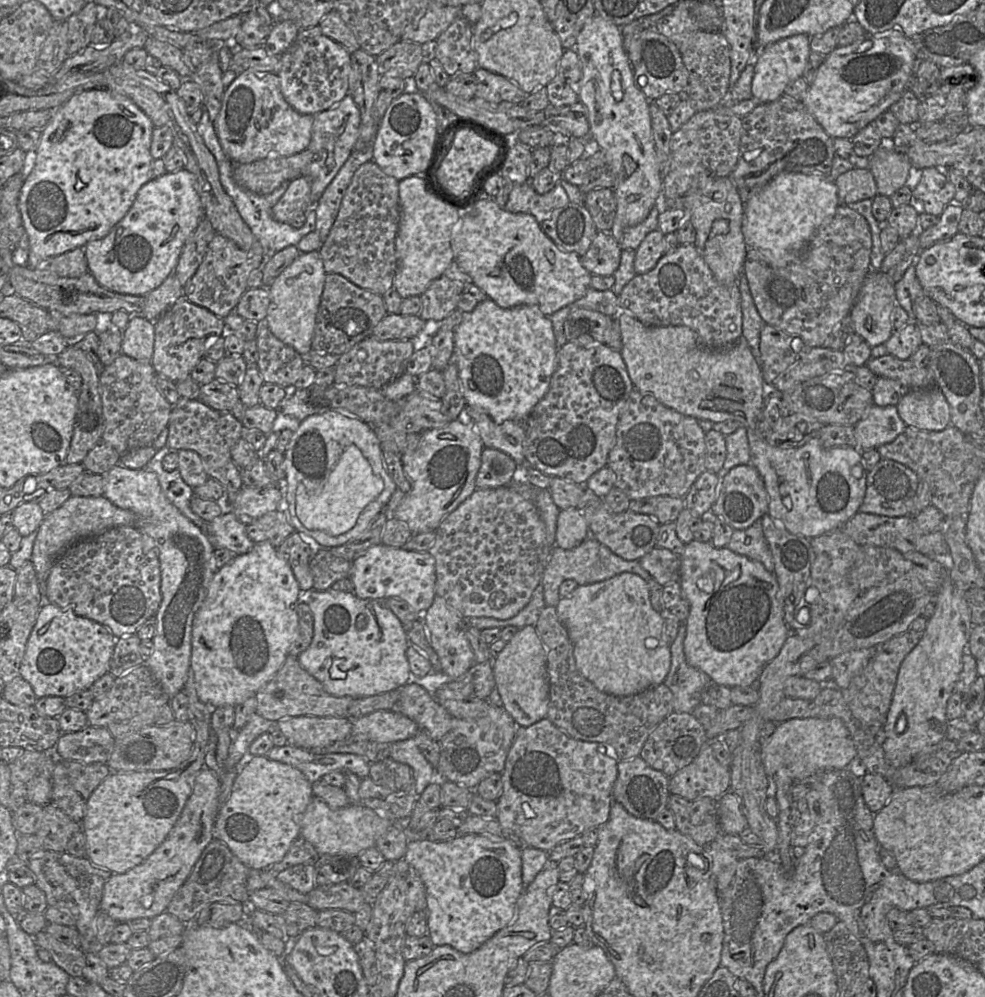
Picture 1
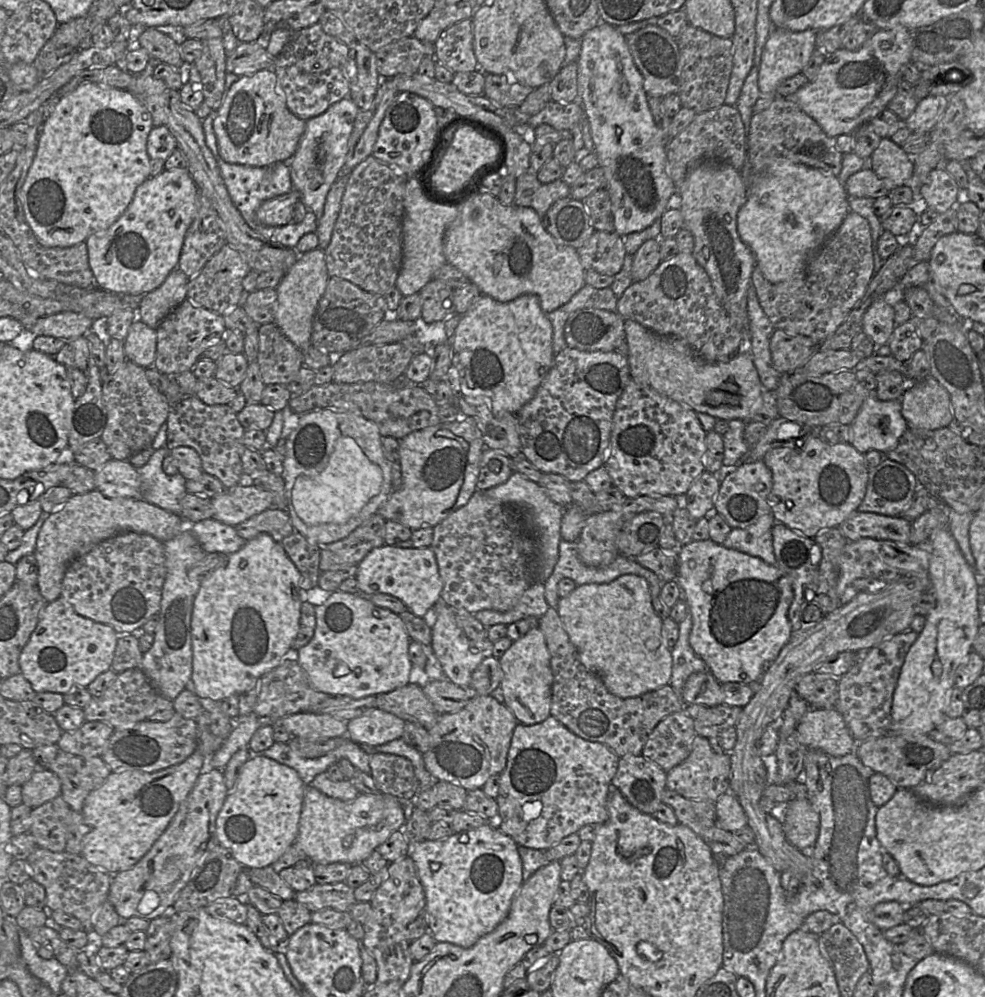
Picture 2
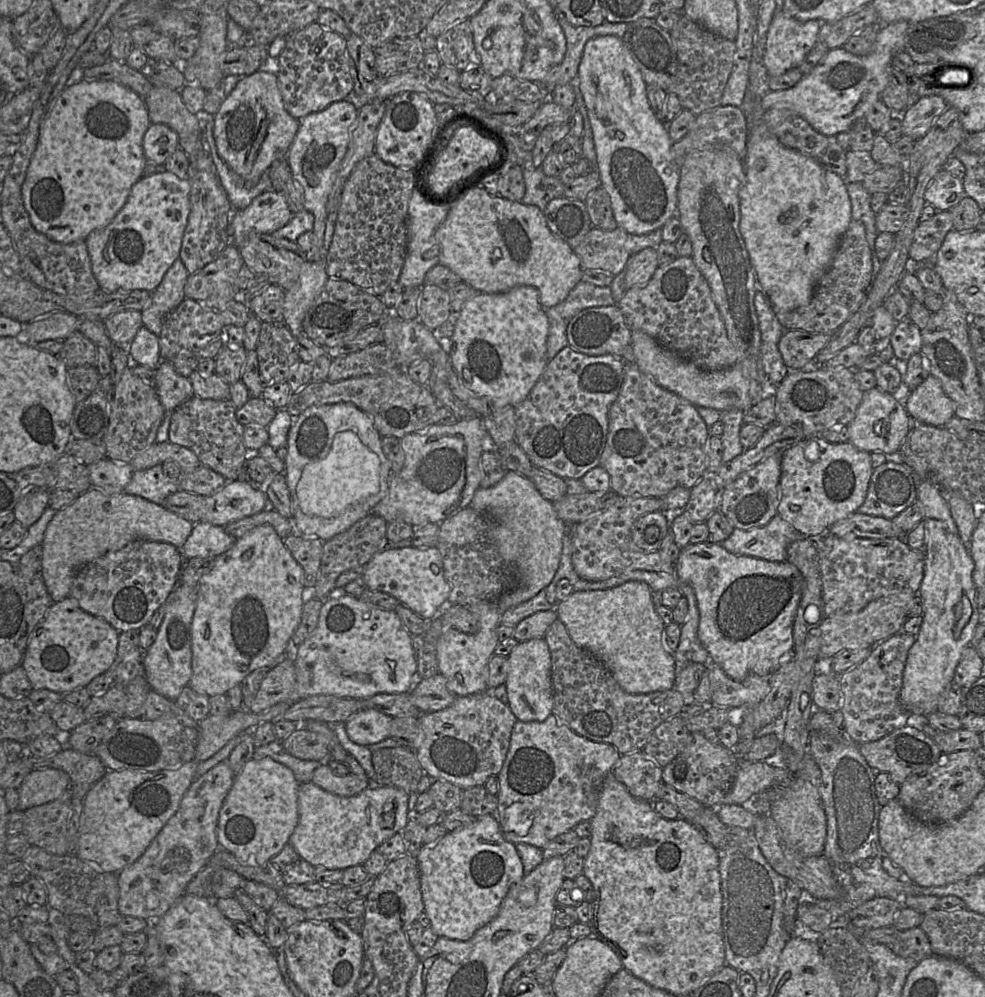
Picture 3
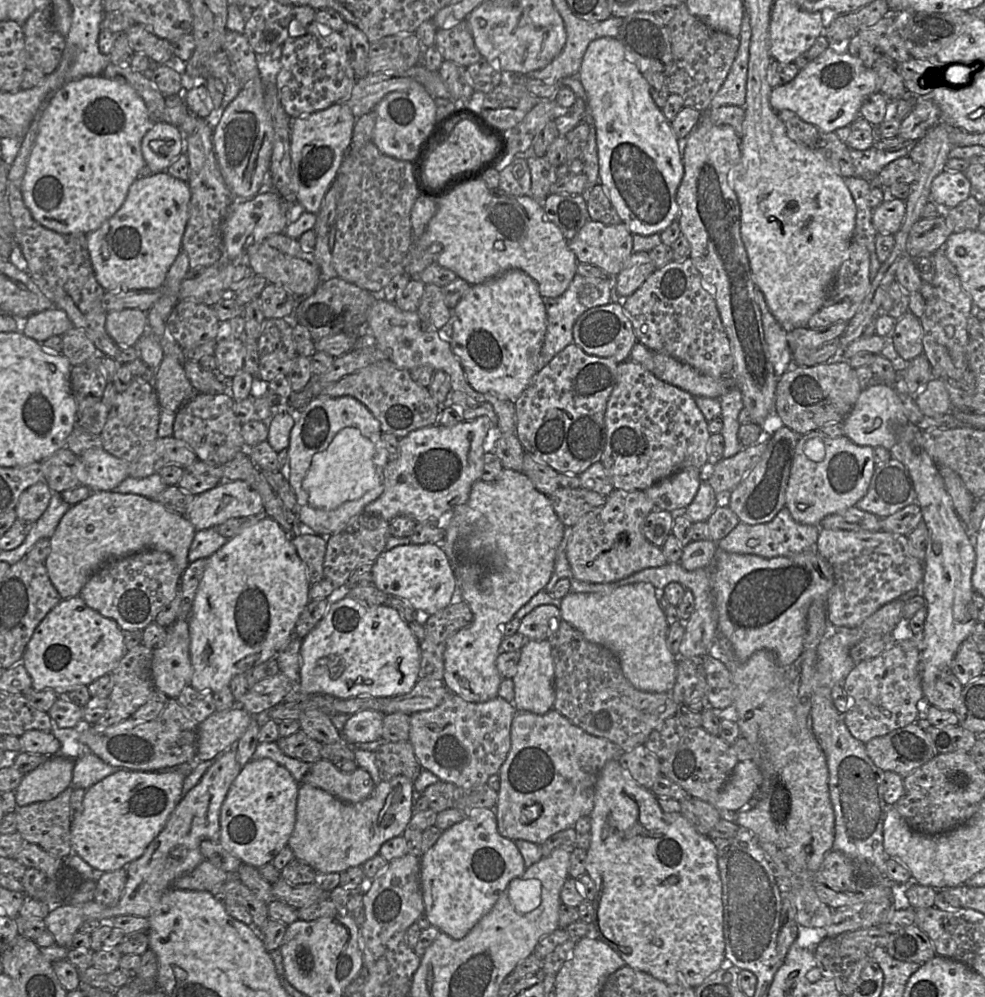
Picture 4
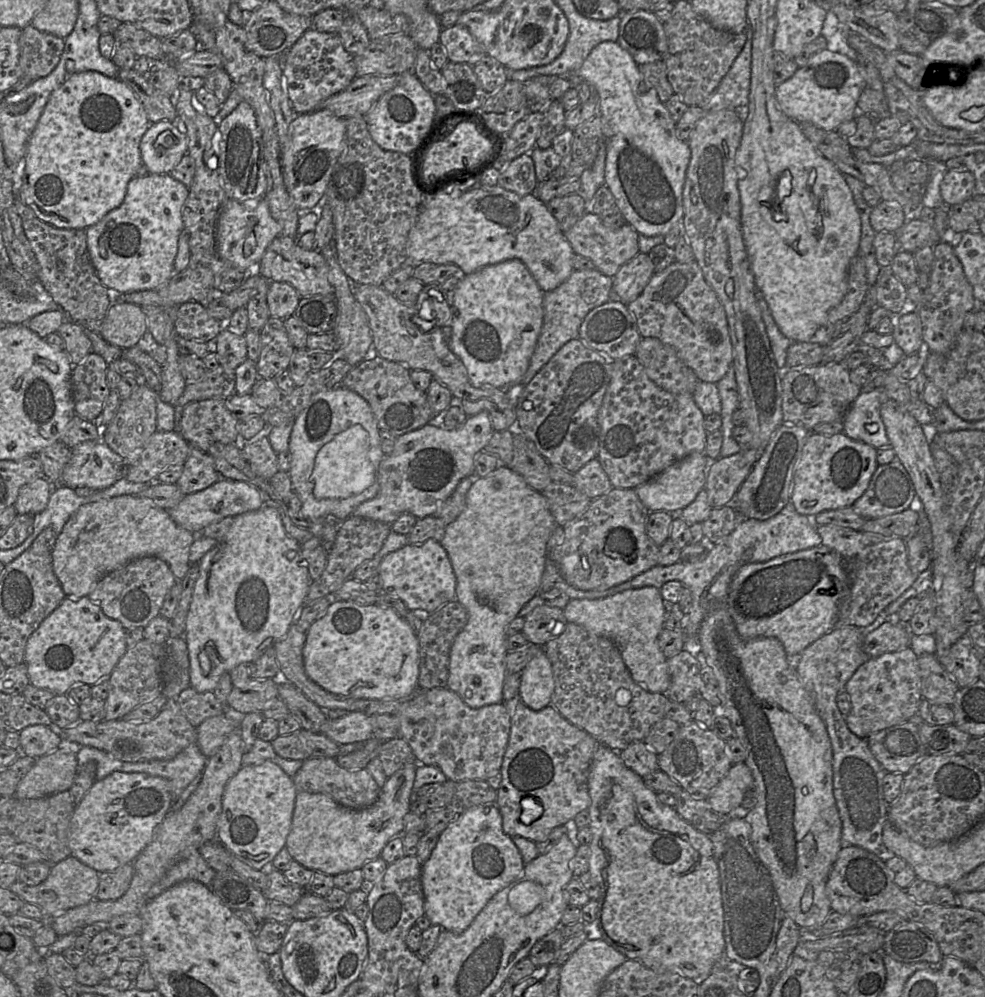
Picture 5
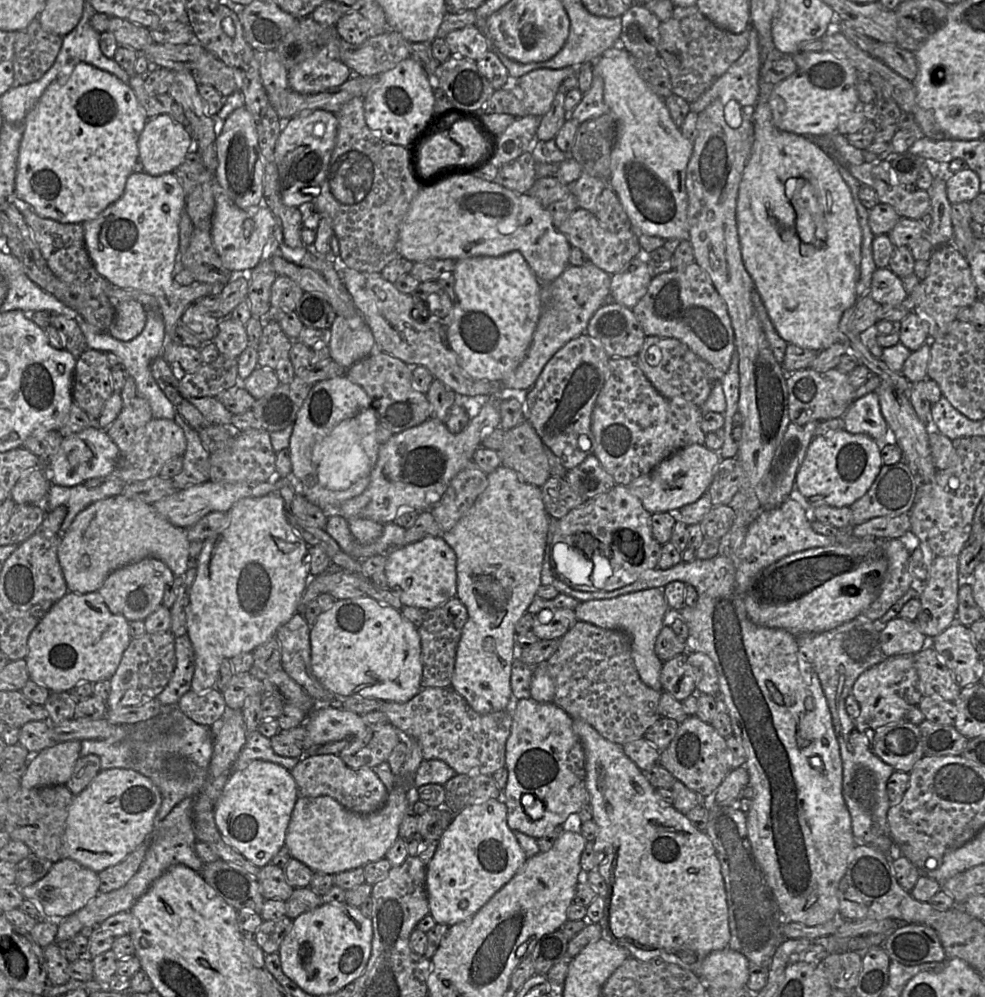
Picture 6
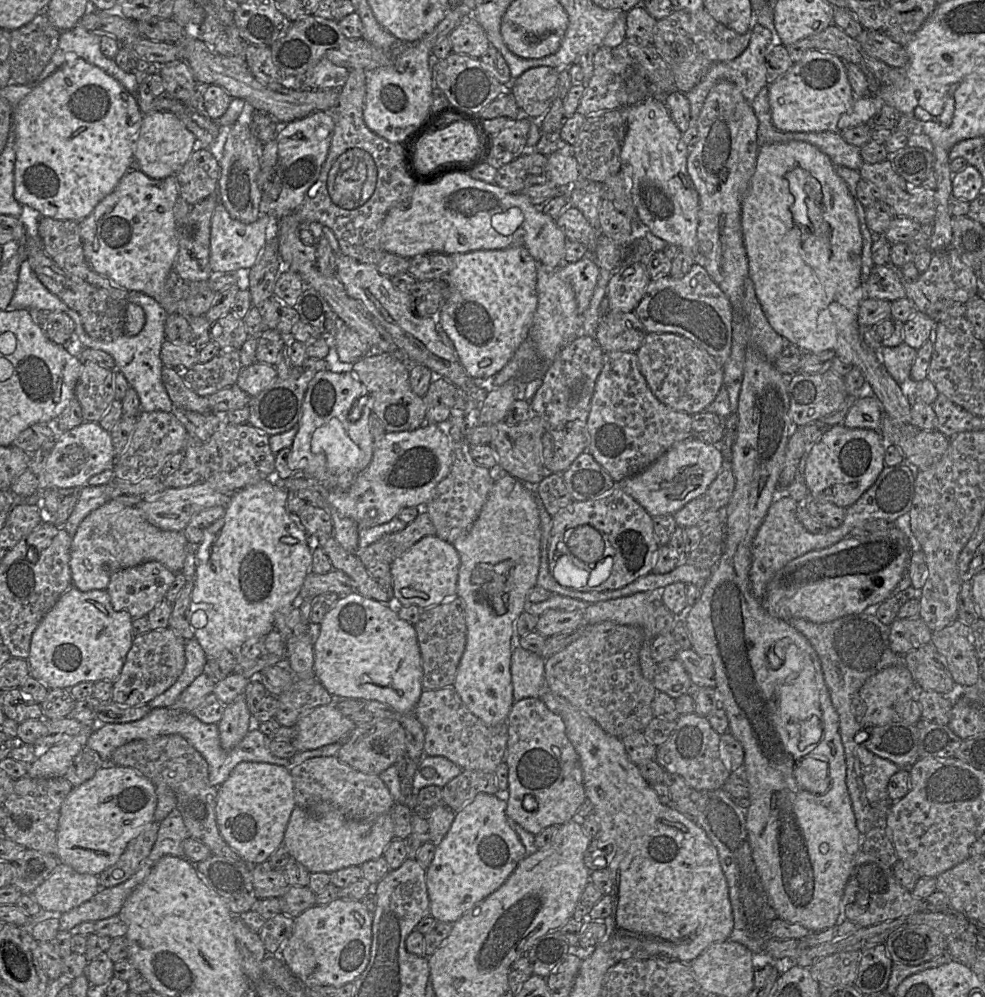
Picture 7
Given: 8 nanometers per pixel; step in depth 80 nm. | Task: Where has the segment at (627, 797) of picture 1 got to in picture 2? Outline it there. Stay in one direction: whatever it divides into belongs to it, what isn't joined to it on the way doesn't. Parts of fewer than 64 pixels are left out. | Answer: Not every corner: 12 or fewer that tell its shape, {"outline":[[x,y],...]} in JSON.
{"outline":[[642,755],[619,758],[611,783],[653,815],[666,772]]}

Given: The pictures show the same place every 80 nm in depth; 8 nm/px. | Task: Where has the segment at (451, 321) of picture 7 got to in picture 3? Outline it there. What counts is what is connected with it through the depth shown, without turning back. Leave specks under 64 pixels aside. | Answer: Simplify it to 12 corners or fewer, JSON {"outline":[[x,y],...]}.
{"outline":[[537,288],[477,292],[455,324],[460,382],[516,407],[548,363]]}

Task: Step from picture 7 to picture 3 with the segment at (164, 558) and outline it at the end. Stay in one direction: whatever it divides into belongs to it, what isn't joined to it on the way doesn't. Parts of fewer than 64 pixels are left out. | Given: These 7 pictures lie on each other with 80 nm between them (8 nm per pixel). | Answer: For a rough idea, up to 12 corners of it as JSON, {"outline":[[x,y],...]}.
{"outline":[[91,487],[45,530],[54,602],[77,572],[135,540],[183,548],[194,523]]}

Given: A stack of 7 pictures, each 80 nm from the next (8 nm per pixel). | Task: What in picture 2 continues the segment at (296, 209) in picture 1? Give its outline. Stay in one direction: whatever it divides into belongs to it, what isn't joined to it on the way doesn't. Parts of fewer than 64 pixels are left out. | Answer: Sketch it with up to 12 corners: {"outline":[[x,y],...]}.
{"outline":[[295,189],[264,201],[257,219],[266,226],[292,222]]}

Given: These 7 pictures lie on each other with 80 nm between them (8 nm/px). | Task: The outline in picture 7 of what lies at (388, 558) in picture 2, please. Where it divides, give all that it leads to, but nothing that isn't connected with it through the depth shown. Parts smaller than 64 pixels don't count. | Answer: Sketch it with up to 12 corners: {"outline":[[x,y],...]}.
{"outline":[[425,536],[390,564],[402,606],[456,595],[459,553]]}

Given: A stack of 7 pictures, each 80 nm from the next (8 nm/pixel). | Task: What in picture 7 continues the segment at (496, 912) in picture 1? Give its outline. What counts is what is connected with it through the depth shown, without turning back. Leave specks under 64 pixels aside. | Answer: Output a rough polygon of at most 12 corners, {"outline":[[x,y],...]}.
{"outline":[[501,793],[456,812],[426,869],[455,923],[525,858]]}

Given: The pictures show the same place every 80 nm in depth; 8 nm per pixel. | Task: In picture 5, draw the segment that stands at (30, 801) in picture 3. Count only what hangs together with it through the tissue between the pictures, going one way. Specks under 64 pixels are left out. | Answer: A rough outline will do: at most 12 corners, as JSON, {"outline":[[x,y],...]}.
{"outline":[[77,754],[36,759],[15,791],[34,799],[69,790]]}

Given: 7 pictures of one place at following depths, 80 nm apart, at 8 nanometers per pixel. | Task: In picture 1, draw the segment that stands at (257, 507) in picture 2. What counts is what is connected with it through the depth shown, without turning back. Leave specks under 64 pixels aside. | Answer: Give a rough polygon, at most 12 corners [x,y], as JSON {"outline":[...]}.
{"outline":[[243,486],[233,513],[244,525],[279,508],[279,487]]}

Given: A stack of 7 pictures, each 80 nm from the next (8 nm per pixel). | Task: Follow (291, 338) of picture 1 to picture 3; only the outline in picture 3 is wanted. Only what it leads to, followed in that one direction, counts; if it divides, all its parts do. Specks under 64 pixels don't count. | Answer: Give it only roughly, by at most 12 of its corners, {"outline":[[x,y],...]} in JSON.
{"outline":[[308,260],[285,291],[282,321],[295,338],[324,287],[325,261]]}

